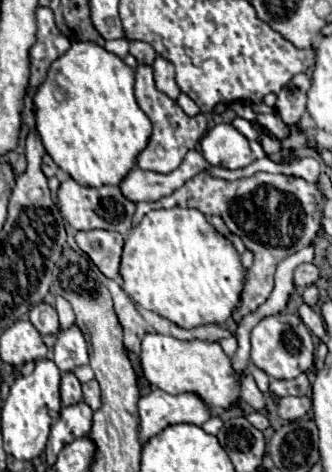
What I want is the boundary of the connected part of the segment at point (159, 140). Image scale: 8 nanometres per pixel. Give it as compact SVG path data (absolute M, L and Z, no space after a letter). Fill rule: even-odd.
M138 64L138 68L136 68L136 86L134 86L136 100L138 100L138 106L146 112L146 116L150 118L150 122L154 126L154 132L150 136L146 150L138 156L138 166L142 170L168 174L180 166L180 162L184 160L188 150L196 148L196 144L200 142L200 138L204 136L204 132L208 128L208 120L204 118L204 114L196 114L194 118L186 116L184 110L176 104L176 100L162 94L160 90L156 90L152 72L154 70L148 64Z

